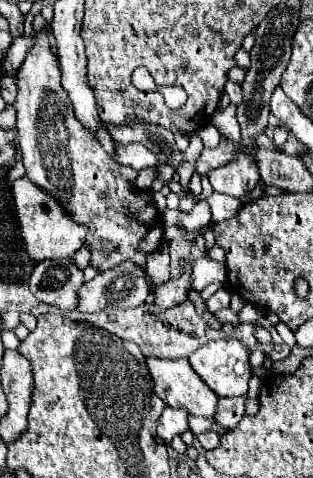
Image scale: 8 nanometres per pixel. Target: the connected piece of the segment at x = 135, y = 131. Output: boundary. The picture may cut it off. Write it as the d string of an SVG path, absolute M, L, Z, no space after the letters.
M148 122L120 124L116 134L112 136L114 136L114 142L118 144L142 142L144 146L148 146L148 150L154 152L154 156L158 158L158 164L170 164L174 170L178 170L182 164L182 152L178 152L172 132L162 126L148 124Z

